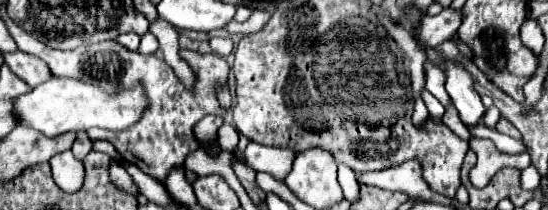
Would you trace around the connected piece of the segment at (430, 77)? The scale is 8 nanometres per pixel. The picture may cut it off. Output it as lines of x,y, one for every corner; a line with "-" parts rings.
431,61
425,63
425,89
429,93
433,93
443,105
451,103
447,91
443,91
443,71
441,71
441,67
437,67

